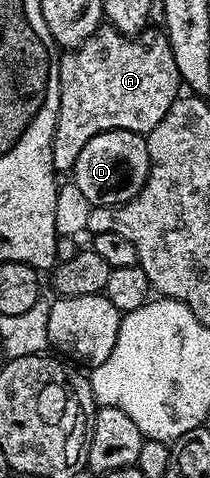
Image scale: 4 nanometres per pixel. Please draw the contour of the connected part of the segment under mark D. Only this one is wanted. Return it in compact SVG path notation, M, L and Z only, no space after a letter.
M117 128L96 134L96 138L88 138L84 150L80 150L80 158L76 158L74 163L72 183L80 186L90 205L117 208L120 204L136 199L140 190L144 190L149 173L150 159L146 136Z

